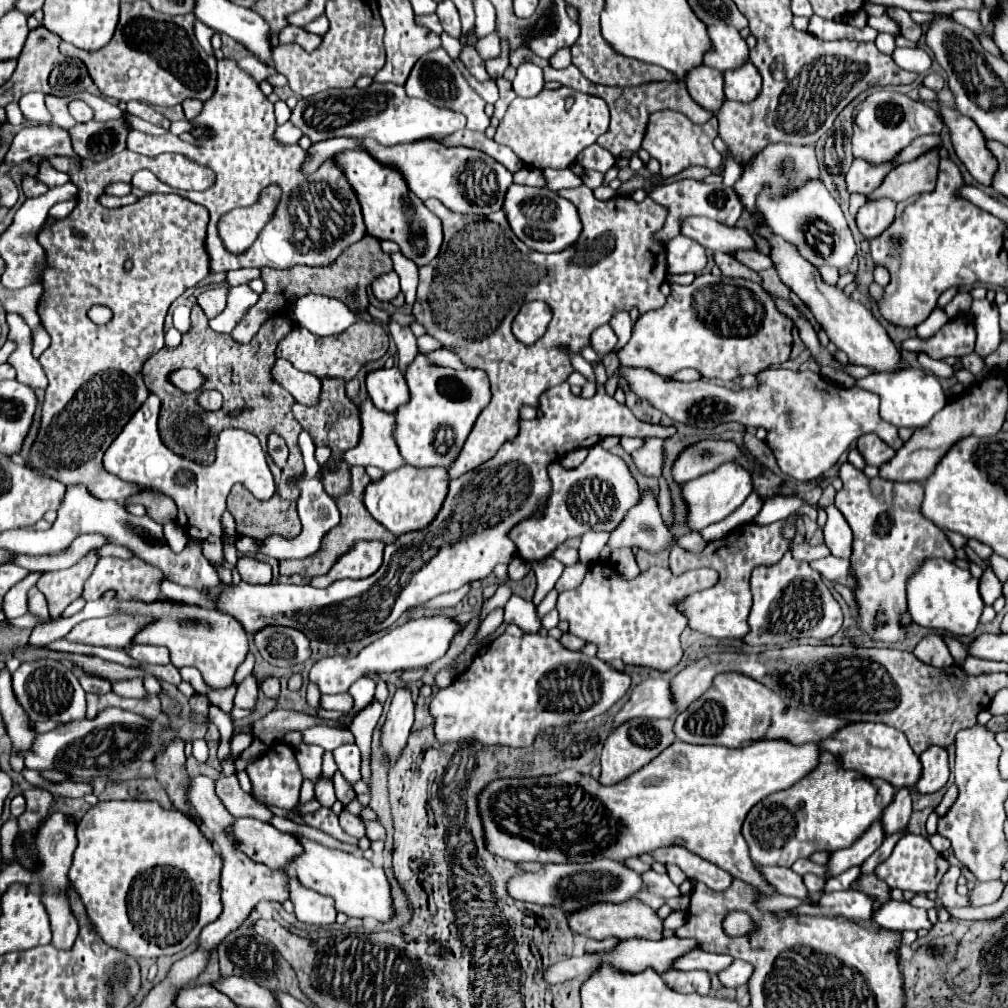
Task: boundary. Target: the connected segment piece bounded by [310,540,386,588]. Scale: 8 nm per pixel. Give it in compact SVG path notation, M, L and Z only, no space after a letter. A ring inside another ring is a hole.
M382 540L354 542L354 548L350 548L346 556L340 556L328 574L312 578L310 586L326 588L332 582L342 580L342 578L368 578L368 576L372 576L380 568L384 546L386 544Z

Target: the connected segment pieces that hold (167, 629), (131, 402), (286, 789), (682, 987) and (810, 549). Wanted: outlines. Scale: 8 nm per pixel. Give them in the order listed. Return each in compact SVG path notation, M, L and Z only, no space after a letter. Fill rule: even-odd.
M106 592L100 600L90 602L82 612L74 614L74 626L86 618L98 618L98 616L108 616L114 610L126 610L130 614L152 614L158 620L140 630L134 638L134 642L142 644L158 644L166 646L170 650L170 662L176 668L182 666L194 666L202 672L204 682L210 688L228 688L232 684L236 668L246 660L248 654L248 634L240 626L236 618L230 614L224 614L220 610L204 610L198 606L188 606L188 604L170 604L156 600L152 604L142 604L142 602L118 602L112 592Z
M124 150L122 154L116 154L102 162L70 162L68 156L50 156L48 162L56 170L70 174L70 182L78 186L78 196L76 206L70 214L70 224L56 222L54 226L48 226L42 234L38 234L38 242L46 252L42 272L38 276L38 284L42 286L42 294L38 298L38 314L42 326L52 338L52 344L40 356L40 364L50 384L42 402L40 430L28 454L28 466L42 476L62 482L64 486L82 484L88 492L92 492L92 496L100 500L122 502L128 496L138 494L138 488L120 478L114 478L114 474L110 472L104 472L102 456L150 394L142 380L142 366L152 354L156 354L156 350L164 346L164 318L170 304L178 296L182 296L184 290L196 286L208 274L208 254L204 250L208 214L204 206L194 204L178 194L148 194L134 204L116 209L104 208L98 198L104 194L108 184L130 182L132 174L142 169L151 170L162 182L182 190L204 190L212 186L214 174L204 166L192 164L182 154L172 153L146 158L136 152ZM74 230L84 232L86 238L76 238L72 234ZM126 260L132 260L134 264L130 272L124 270ZM94 304L108 306L114 312L114 318L106 326L96 326L88 320L86 312Z
M276 744L274 748L270 748L264 756L260 756L258 760L250 762L246 766L246 774L250 776L252 788L254 788L254 796L264 802L264 804L272 804L278 806L282 810L294 810L294 812L316 812L322 808L322 804L318 800L310 800L306 804L300 804L300 784L302 784L302 772L298 768L296 756L294 756L294 748L288 744Z
M668 970L662 974L664 982L678 990L678 992L698 992L708 994L710 992L710 976L706 972L680 972L680 970Z
M808 542L802 544L790 544L790 552L796 560L804 560L804 562L812 562L818 558L826 558L830 554L830 550L826 548L826 544L820 546L810 546Z

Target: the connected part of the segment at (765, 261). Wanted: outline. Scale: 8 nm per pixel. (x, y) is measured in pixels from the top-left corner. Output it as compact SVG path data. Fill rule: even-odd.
M736 250L736 254L730 254L734 256L738 262L742 262L744 266L760 272L760 270L768 270L768 268L774 268L770 256L764 256L764 254L758 254L756 250Z

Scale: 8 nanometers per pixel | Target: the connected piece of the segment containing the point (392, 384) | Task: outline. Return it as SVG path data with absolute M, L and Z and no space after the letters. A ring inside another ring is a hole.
M378 368L366 374L366 388L372 402L386 412L396 412L398 406L408 402L408 386L404 374L394 368Z

